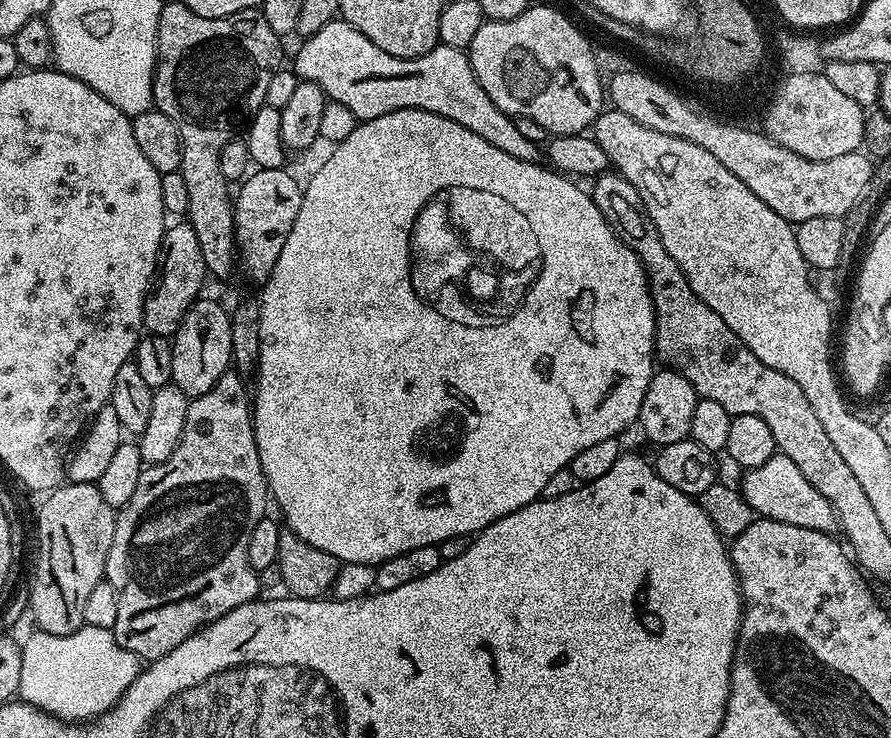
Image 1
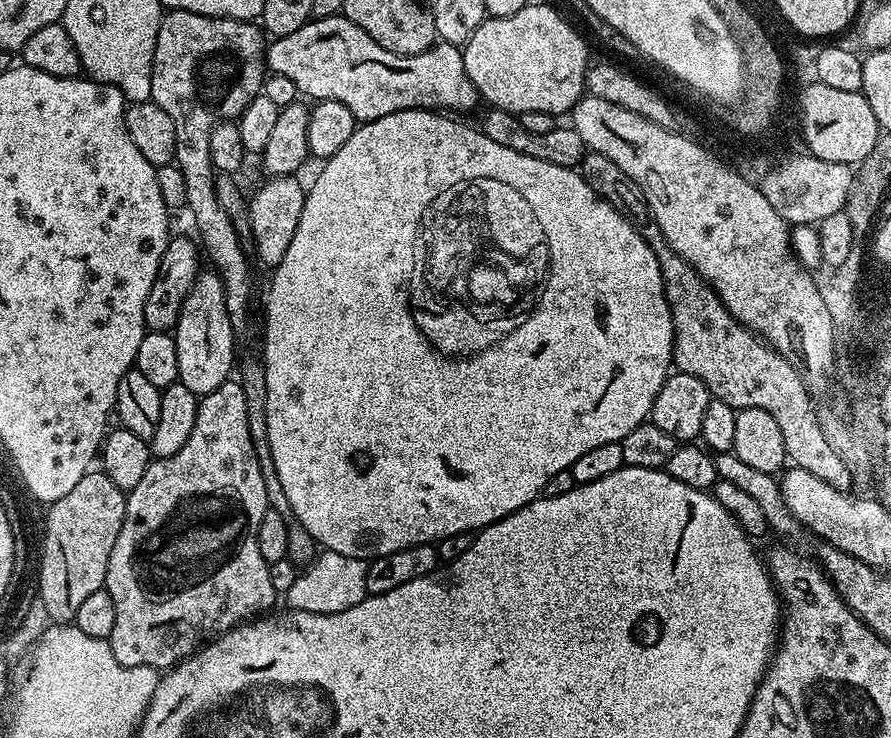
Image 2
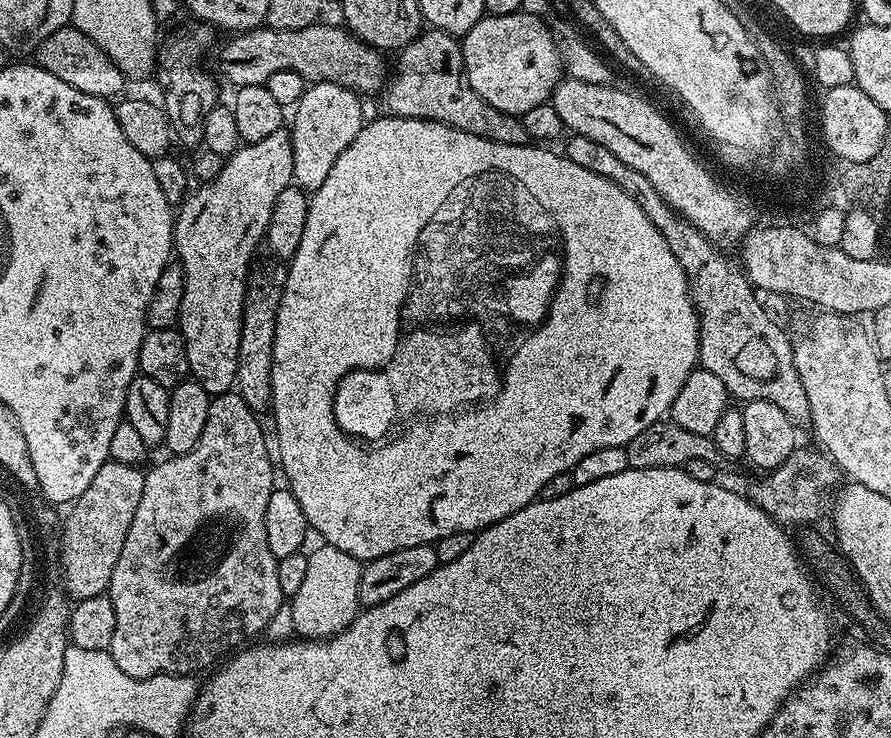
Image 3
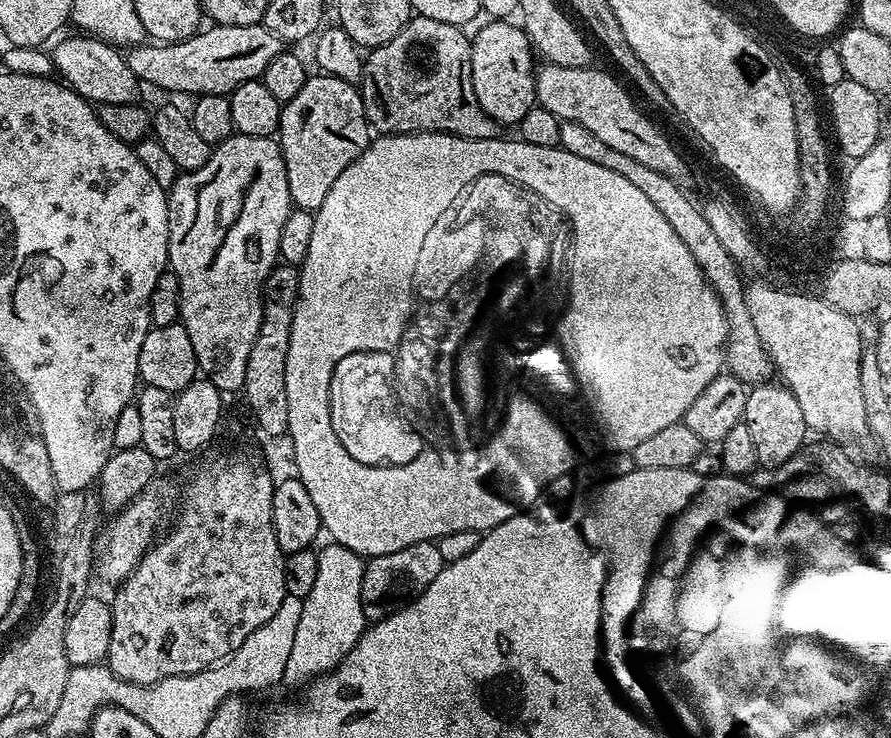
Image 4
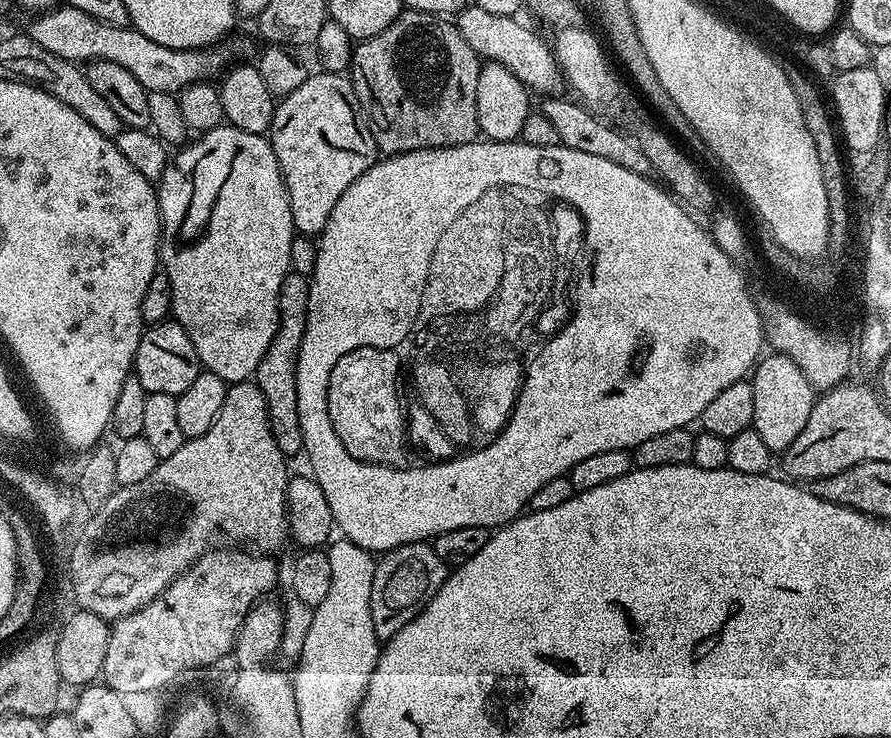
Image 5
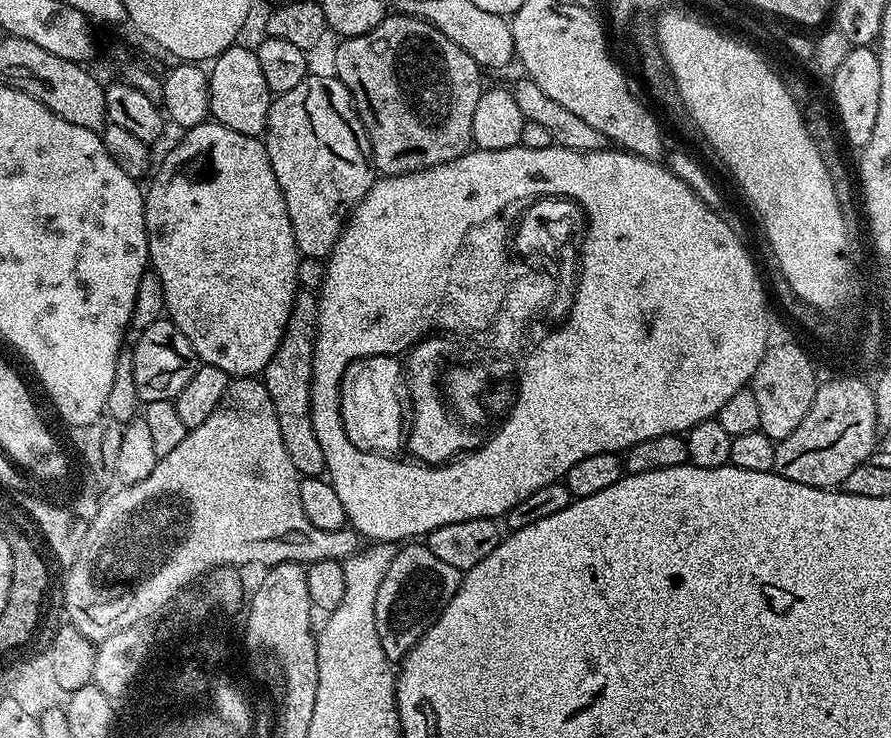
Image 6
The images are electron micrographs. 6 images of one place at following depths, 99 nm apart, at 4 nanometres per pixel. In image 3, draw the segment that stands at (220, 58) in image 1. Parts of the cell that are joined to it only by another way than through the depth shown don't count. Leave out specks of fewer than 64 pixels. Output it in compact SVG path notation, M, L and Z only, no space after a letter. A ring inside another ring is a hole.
M192 22L189 28L176 32L168 41L159 45L156 54L155 71L160 72L160 88L164 91L162 107L168 114L168 119L179 129L178 136L188 144L201 143L199 127L204 123L204 116L216 103L217 77L211 71L207 72L200 63L212 44L214 29L212 25L203 22ZM212 76L213 77L212 77ZM216 79L216 80L215 80ZM180 128L184 128L180 132ZM275 258L253 263L248 273L248 293L244 299L240 337L238 338L238 370L235 391L257 414L264 414L272 406L272 363L274 362L274 326L278 318L278 306L282 302L282 290L286 286L288 264Z

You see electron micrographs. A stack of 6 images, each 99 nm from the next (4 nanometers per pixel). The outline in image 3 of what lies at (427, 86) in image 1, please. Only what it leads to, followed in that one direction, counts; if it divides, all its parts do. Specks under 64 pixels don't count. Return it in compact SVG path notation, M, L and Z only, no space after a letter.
M317 22L306 26L302 30L278 30L261 26L254 28L250 32L242 32L228 38L228 41L220 48L220 53L216 56L215 71L221 77L232 83L236 88L245 88L246 86L258 86L259 84L267 85L270 74L274 74L278 70L294 70L298 74L302 74L302 78L306 82L334 82L352 89L357 94L365 94L364 92L379 93L385 87L386 81L390 76L390 68L384 65L384 60L379 51L368 47L362 40L357 40L347 27L339 26L335 28L332 24L324 24L325 22Z

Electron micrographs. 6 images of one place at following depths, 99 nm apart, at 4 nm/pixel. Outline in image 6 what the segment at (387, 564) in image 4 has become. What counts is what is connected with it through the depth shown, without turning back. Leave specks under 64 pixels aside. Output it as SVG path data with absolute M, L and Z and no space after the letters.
M408 542L397 551L390 562L390 570L386 570L386 578L382 578L382 586L378 586L378 602L374 602L378 642L382 642L388 660L399 662L408 655L428 627L440 617L450 598L454 598L461 579L457 568L430 554L427 543Z

